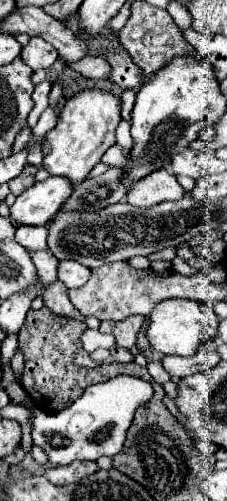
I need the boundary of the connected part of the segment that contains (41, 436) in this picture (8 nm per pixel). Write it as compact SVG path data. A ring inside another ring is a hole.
M118 375L106 383L90 385L80 399L76 399L68 409L58 413L46 413L42 409L32 411L32 439L40 445L48 461L56 467L70 465L74 461L96 461L98 457L114 457L122 451L126 431L134 419L134 411L138 405L152 397L150 383L130 377Z

